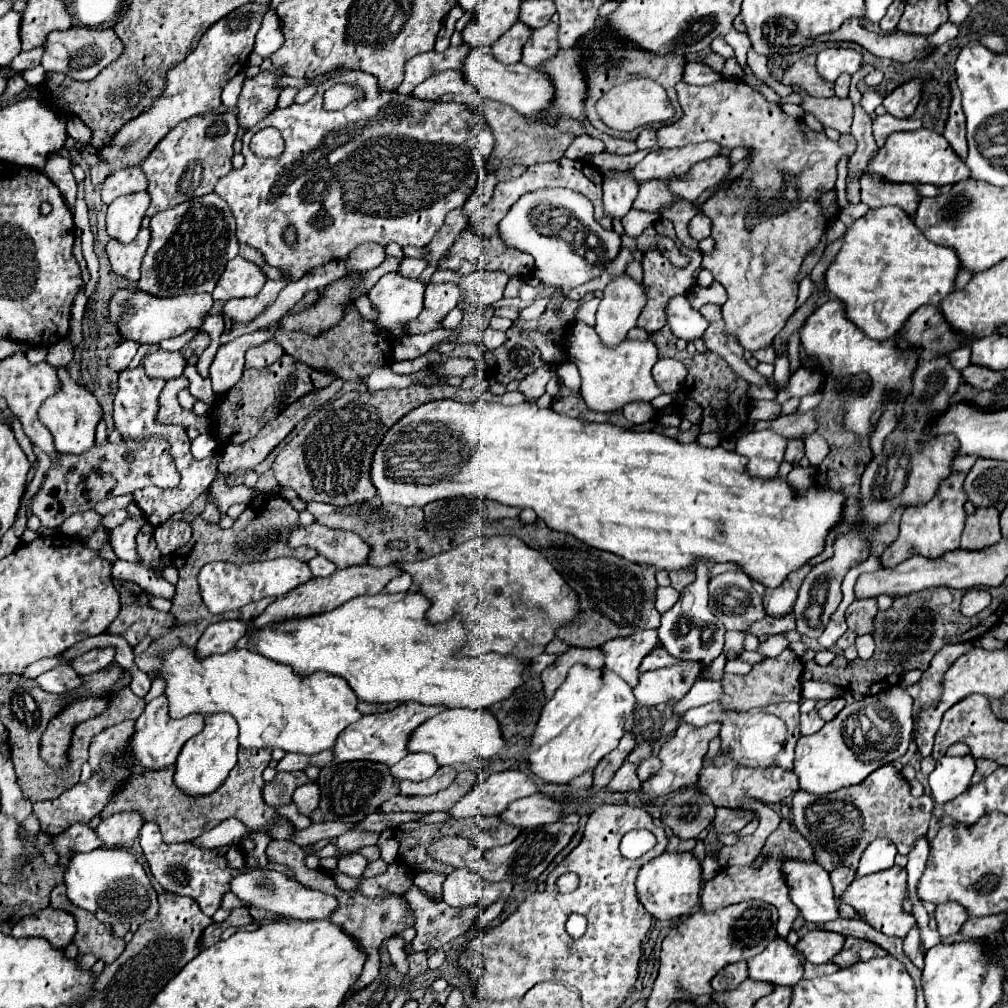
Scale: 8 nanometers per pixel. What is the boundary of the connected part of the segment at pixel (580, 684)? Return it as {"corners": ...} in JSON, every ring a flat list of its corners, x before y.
{"corners":[[576,664,540,714,528,752,532,772,546,782,566,784,582,772,592,770,618,746,624,734,624,722,634,710,634,704,632,688,620,676,614,676,608,668]]}

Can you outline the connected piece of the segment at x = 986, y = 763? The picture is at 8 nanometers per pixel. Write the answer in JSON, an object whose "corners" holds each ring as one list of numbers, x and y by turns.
{"corners":[[978,758,976,760,976,771,972,777,970,786,977,784,980,780,984,780,988,774,992,774,994,770,998,768,998,764,994,760,988,760,988,758]]}

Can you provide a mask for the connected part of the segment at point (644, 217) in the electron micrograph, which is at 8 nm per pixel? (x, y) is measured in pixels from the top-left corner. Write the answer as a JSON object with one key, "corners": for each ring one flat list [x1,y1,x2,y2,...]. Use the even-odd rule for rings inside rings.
{"corners":[[630,210,624,218,622,218,622,224,624,224,624,230,628,236,640,236,644,232,644,228,648,228,654,220,658,218,658,214,652,214,652,212,642,212,642,210]]}

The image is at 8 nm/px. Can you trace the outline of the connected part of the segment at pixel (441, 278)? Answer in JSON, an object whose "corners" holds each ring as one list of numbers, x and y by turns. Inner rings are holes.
{"corners":[[436,270,432,276,430,276,430,282,432,284,438,284,438,282,454,282,454,284,460,284,460,276,452,270]]}

